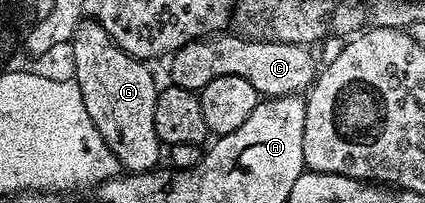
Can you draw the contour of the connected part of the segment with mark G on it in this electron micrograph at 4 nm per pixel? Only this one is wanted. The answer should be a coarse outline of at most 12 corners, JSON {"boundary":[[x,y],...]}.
{"boundary":[[94,20],[69,43],[85,112],[132,174],[160,165],[150,68]]}

